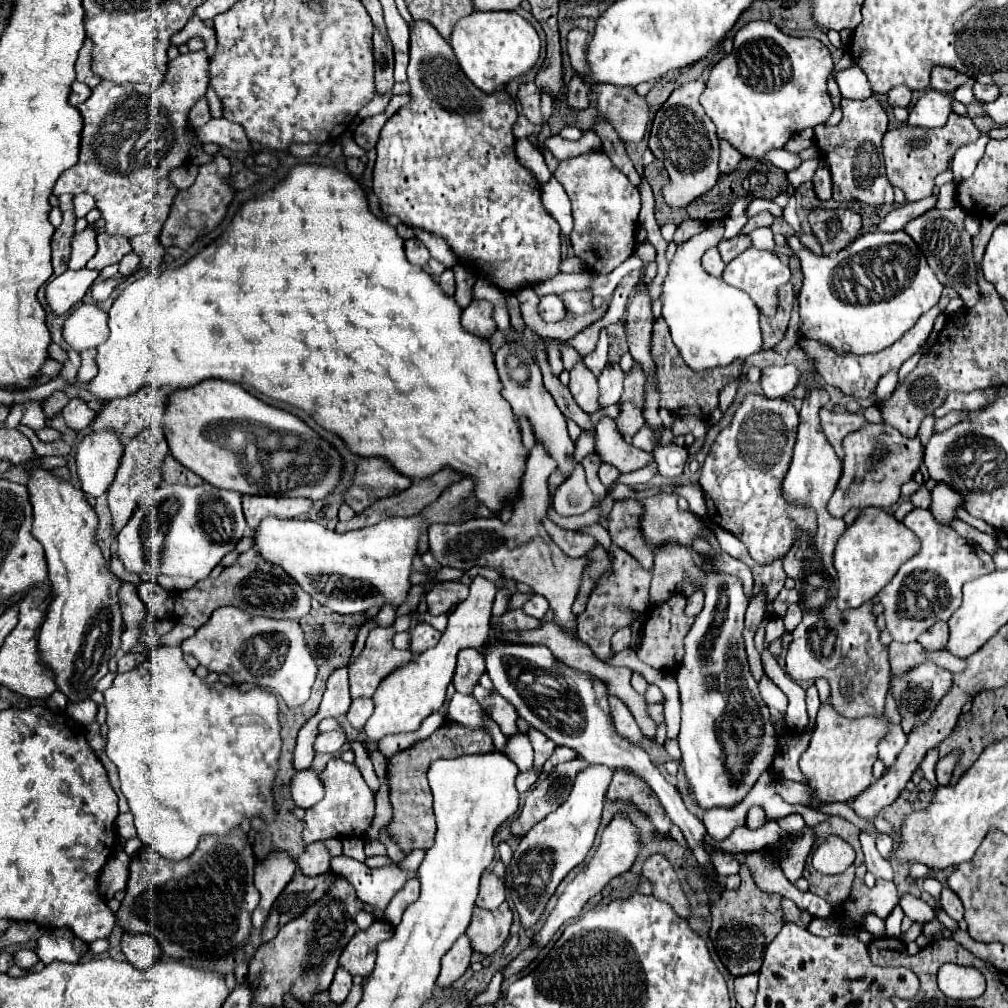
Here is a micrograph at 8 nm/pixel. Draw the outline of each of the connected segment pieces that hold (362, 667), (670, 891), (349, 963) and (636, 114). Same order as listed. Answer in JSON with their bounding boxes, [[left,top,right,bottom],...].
[[348,627,412,699],[642,855,690,917],[340,921,394,977],[594,85,648,141]]

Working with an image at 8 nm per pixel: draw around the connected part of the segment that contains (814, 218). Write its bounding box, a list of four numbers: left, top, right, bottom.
[808,209,862,255]

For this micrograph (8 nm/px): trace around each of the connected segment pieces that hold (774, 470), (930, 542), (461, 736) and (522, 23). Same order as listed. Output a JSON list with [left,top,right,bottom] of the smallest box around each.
[[700,395,817,565],[878,509,994,641],[386,721,492,853],[450,11,540,93]]

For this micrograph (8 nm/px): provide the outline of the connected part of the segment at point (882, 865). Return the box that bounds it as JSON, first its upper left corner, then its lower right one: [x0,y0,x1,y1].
[859,831,894,881]

